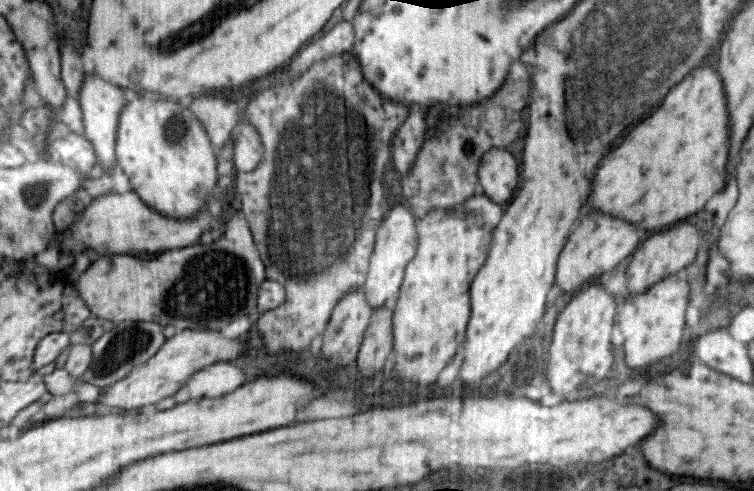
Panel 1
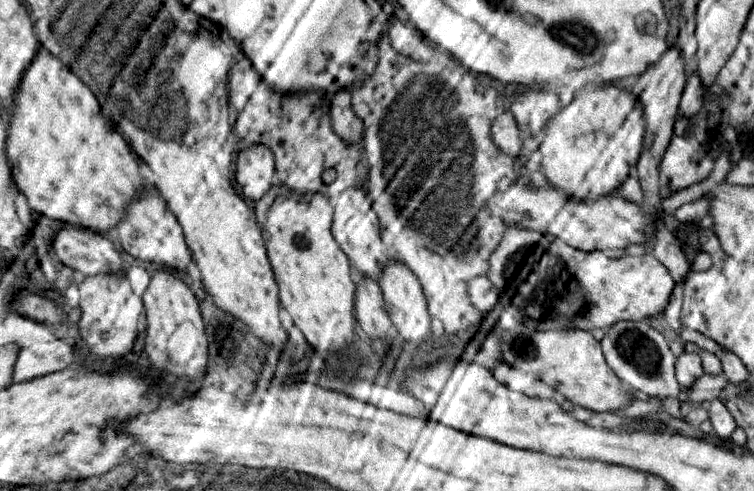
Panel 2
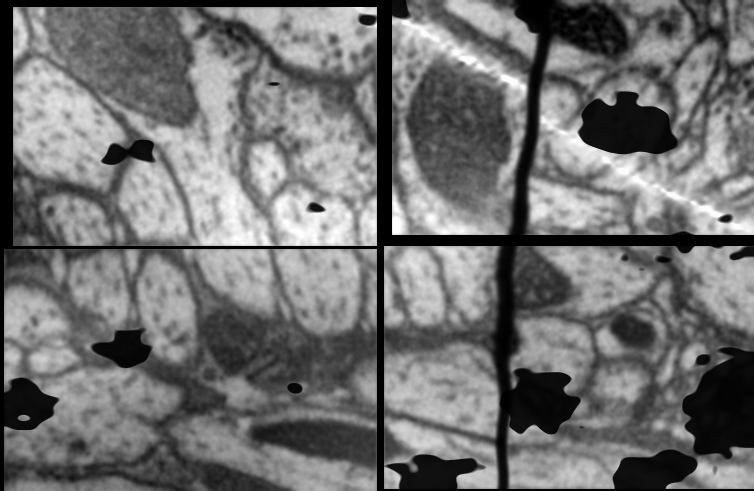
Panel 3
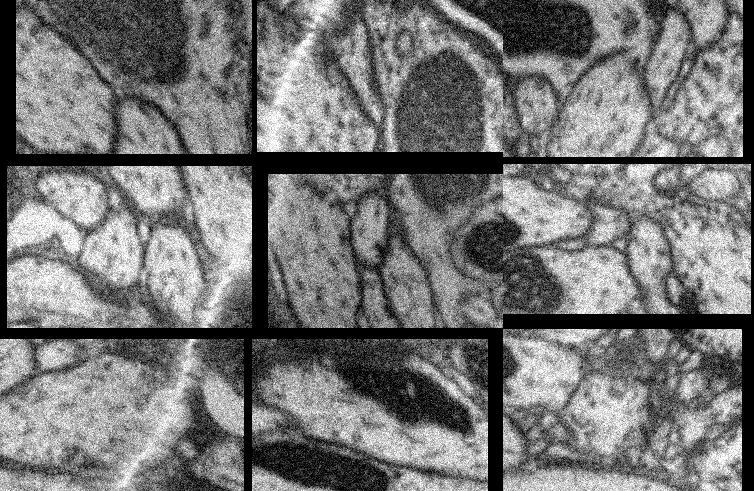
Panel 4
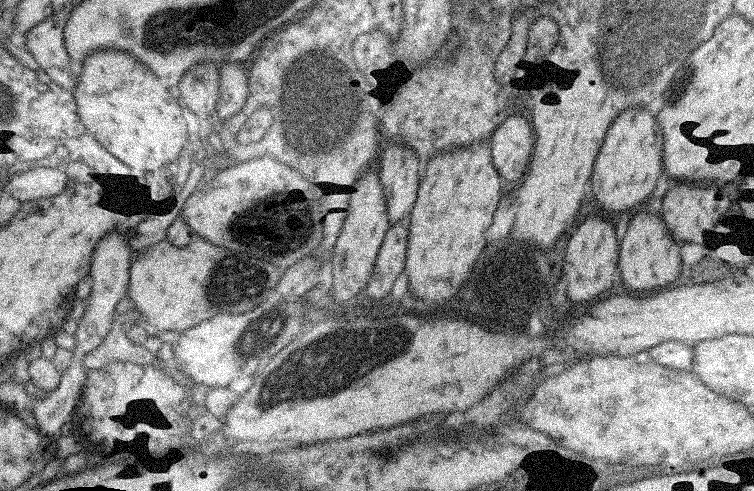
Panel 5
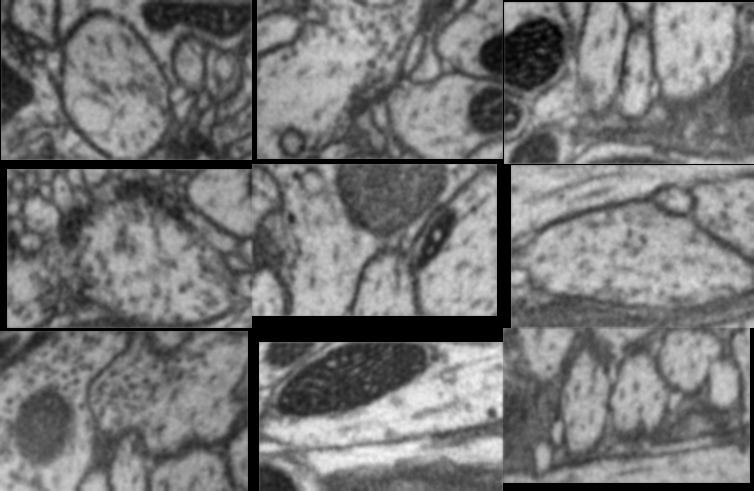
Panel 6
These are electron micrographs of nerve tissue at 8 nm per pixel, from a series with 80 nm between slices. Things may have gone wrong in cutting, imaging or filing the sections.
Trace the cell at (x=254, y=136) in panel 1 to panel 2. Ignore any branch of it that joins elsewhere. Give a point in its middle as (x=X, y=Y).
(x=506, y=133)

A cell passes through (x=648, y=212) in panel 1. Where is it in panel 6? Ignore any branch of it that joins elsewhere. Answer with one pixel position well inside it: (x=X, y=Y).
(x=482, y=251)

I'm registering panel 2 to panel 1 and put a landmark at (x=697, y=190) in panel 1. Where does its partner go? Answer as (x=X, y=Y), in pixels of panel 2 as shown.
(x=59, y=205)

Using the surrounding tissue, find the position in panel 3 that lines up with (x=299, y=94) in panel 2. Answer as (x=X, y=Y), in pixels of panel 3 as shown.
(x=318, y=101)

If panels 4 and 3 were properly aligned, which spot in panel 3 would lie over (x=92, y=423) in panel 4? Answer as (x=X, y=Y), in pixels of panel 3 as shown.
(x=102, y=422)

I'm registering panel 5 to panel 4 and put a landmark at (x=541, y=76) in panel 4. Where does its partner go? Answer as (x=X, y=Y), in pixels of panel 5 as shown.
(x=196, y=74)

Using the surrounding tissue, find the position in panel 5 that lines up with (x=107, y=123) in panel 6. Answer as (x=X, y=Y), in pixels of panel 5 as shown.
(x=121, y=135)

